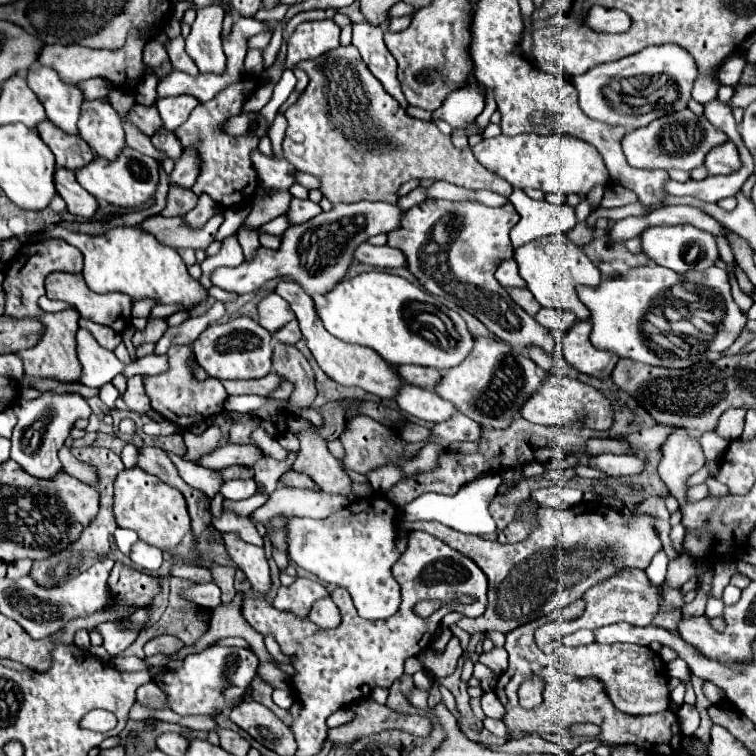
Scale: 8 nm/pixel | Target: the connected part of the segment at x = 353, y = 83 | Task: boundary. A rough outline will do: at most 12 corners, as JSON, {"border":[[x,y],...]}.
{"border":[[356,47],[296,67],[284,157],[330,203],[512,187],[414,119]]}

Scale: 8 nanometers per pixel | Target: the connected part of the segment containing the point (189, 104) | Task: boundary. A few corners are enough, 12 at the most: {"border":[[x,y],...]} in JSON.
{"border":[[190,95],[156,101],[162,123],[174,131],[200,101]]}

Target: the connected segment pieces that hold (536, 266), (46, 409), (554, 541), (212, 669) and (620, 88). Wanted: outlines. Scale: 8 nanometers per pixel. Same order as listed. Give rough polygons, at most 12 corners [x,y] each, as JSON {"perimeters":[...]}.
{"perimeters":[[[566,235],[514,251],[520,277],[542,307],[578,319],[590,311],[576,285],[600,269]],[[44,391],[12,405],[12,459],[32,477],[58,473],[58,451],[92,409]],[[600,503],[542,509],[500,545],[408,523],[486,573],[458,627],[510,633],[662,549],[652,517]],[[244,647],[186,655],[156,683],[178,715],[230,711],[254,679]],[[678,45],[572,79],[592,119],[640,129],[686,109],[698,77]]]}

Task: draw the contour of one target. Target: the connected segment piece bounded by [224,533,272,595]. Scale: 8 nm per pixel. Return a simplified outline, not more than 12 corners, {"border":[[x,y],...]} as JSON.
{"border":[[234,533],[224,543],[252,589],[268,595],[270,565],[264,549],[244,543]]}

